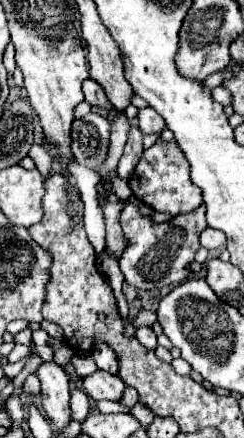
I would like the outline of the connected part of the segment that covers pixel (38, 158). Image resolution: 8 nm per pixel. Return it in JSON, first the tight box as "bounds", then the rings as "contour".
{"bounds":[29,145,53,179],"contour":[[[33,145],[31,151],[29,151],[29,157],[33,159],[35,169],[43,175],[43,179],[47,179],[47,177],[51,175],[51,169],[53,169],[53,159],[51,159],[51,155],[49,155],[41,145]]]}

